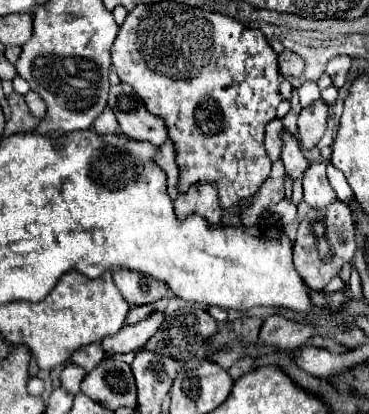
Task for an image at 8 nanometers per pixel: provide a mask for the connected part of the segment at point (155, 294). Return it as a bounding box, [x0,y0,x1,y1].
[112,269,168,305]

